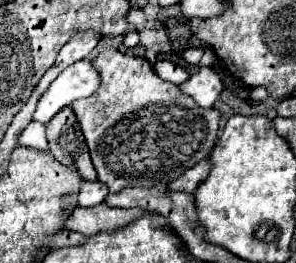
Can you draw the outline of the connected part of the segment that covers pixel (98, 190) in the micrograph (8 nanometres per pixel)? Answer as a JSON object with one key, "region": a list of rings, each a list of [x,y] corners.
{"region":[[[85,180],[81,184],[81,192],[79,192],[79,206],[83,206],[83,208],[97,206],[97,204],[101,204],[105,200],[107,194],[109,194],[109,190],[99,180],[97,182],[87,182]]]}

